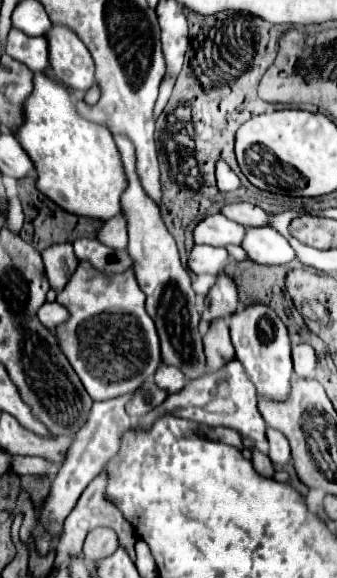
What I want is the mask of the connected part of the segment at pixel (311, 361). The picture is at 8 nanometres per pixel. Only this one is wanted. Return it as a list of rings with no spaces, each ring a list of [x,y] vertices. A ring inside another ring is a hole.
[[[295,344],[291,358],[293,358],[293,370],[297,378],[311,378],[315,374],[317,358],[309,344]]]

